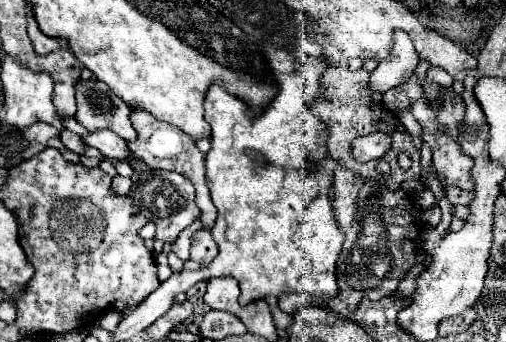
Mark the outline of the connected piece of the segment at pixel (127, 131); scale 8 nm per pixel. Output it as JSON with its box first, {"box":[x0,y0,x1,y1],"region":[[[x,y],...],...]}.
{"box":[76,78,136,140],"region":[[[90,78],[76,82],[76,120],[90,132],[110,128],[124,140],[134,140],[136,132],[130,124],[130,106],[124,104],[104,82]]]}

